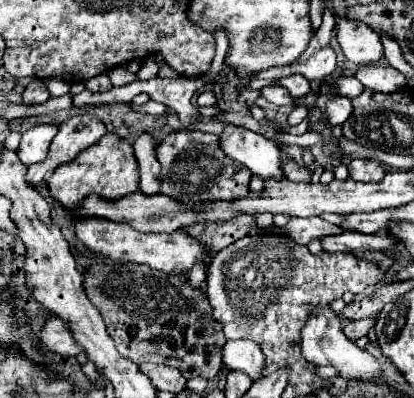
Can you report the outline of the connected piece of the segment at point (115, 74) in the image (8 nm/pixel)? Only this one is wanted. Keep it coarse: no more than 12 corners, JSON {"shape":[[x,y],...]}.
{"shape":[[120,66],[108,70],[114,87],[136,80],[132,73]]}

